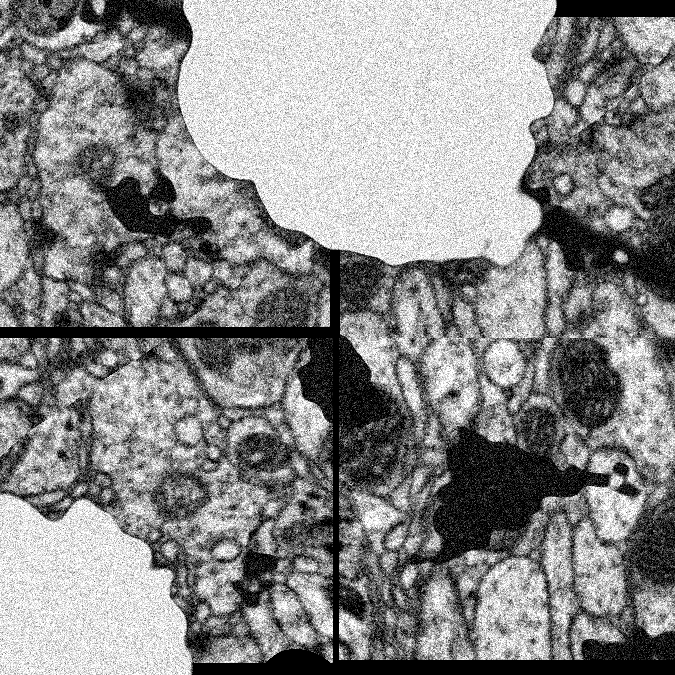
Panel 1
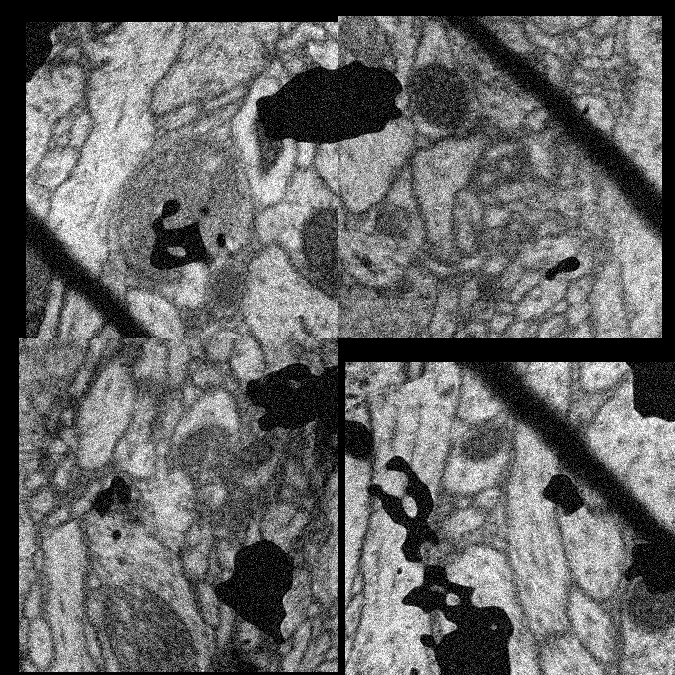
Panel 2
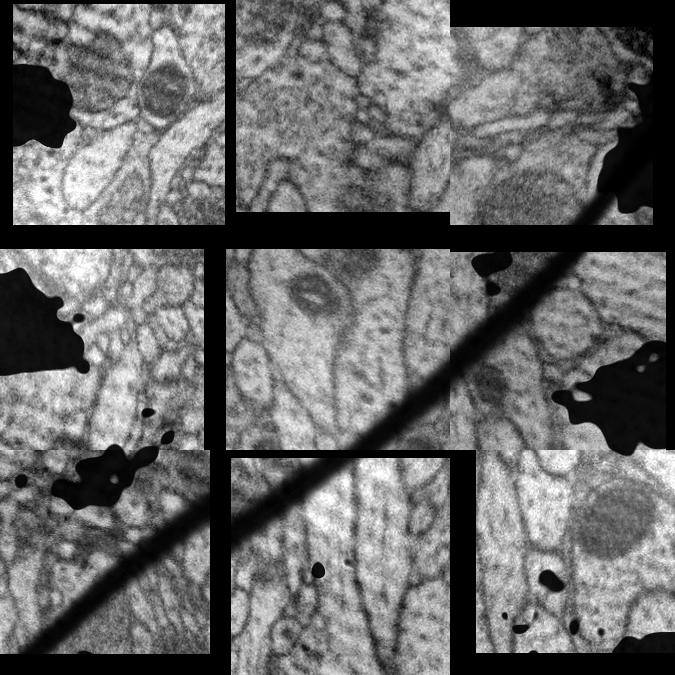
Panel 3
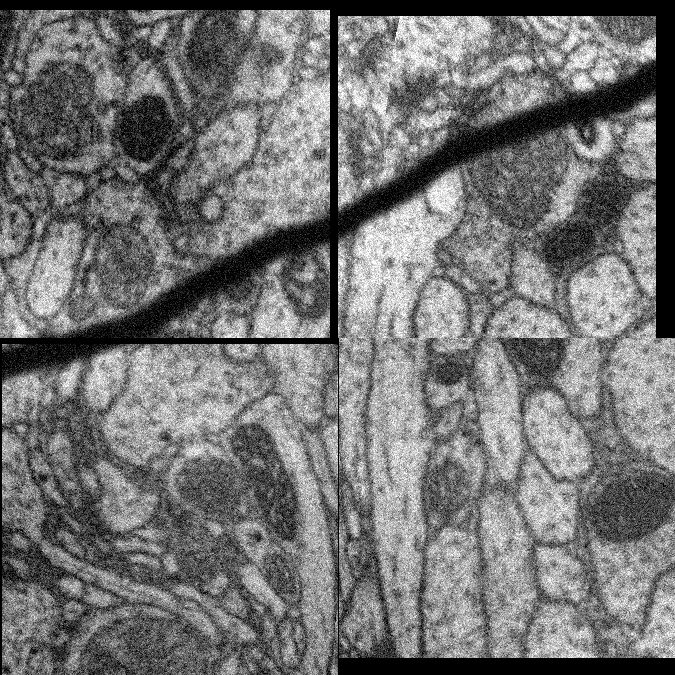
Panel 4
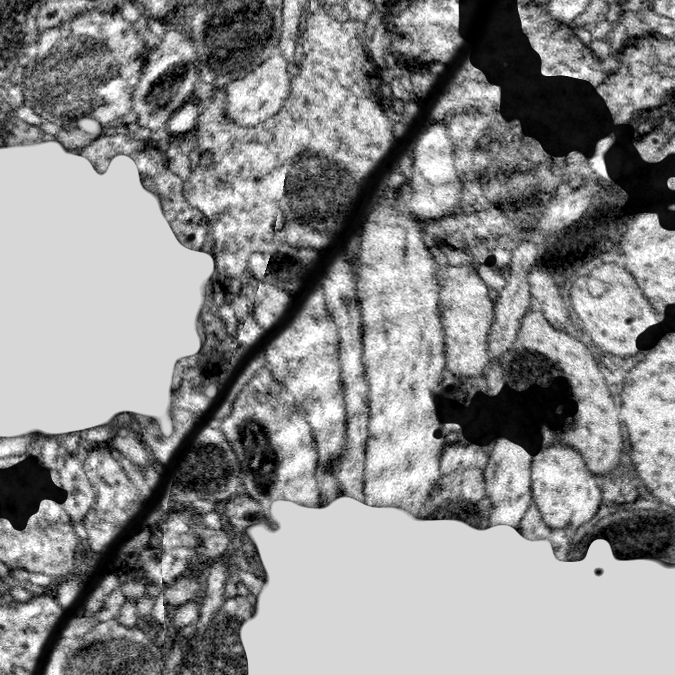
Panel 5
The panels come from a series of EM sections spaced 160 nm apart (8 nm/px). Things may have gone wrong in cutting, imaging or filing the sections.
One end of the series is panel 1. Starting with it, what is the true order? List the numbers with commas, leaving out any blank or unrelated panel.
1, 5, 4, 3, 2

